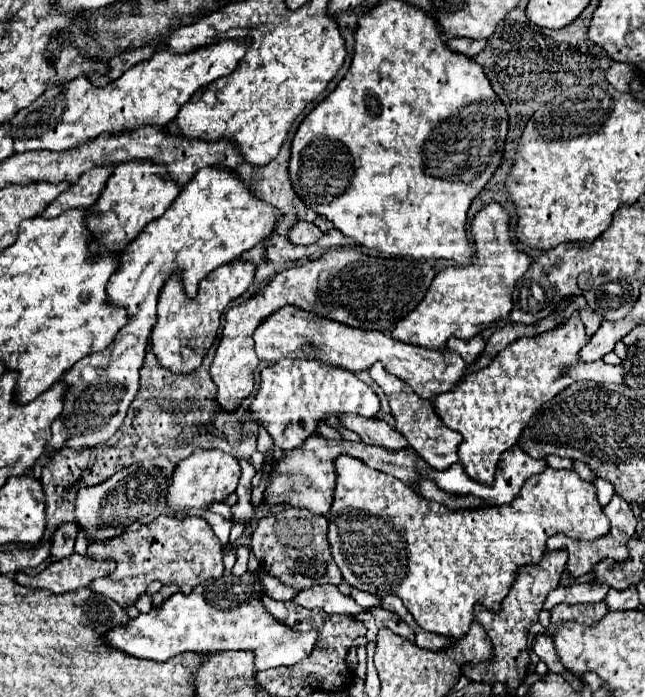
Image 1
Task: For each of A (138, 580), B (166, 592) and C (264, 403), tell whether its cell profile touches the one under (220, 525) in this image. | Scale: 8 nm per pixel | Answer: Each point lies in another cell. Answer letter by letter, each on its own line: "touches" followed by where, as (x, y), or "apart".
A: touches (208, 524)
B: apart
C: apart

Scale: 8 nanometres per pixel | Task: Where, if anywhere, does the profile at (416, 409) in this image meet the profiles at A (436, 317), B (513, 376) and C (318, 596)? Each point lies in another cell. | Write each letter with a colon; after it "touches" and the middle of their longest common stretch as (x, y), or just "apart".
A: apart
B: touches (449, 428)
C: apart

